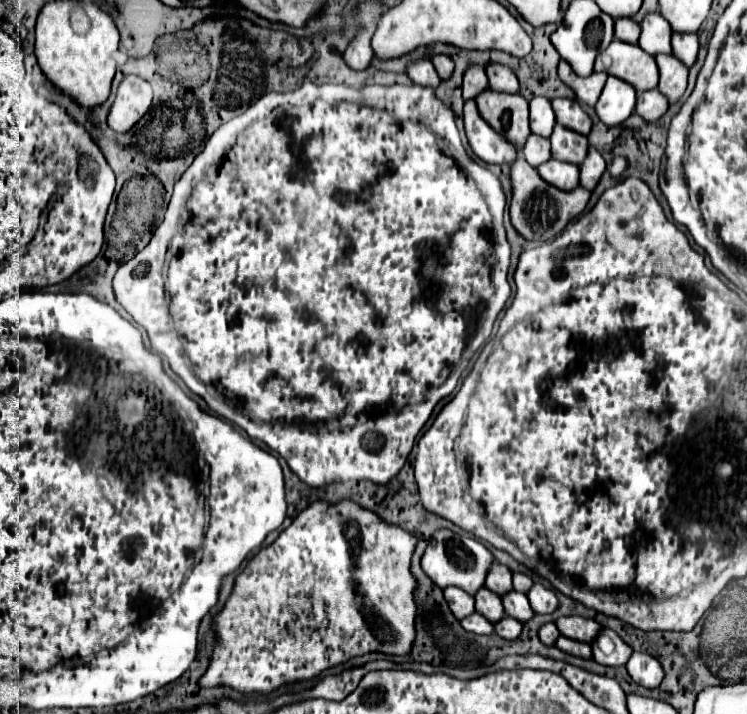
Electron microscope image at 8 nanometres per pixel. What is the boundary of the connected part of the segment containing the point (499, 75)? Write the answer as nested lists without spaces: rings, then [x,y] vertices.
[[[488,64],[486,76],[490,80],[490,90],[498,90],[504,94],[516,94],[518,92],[518,78],[514,72],[502,64]]]

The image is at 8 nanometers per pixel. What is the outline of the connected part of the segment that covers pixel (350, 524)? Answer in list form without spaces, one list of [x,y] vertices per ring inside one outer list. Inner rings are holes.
[[[316,500],[312,502],[308,508],[304,508],[294,522],[280,532],[280,536],[276,538],[276,542],[272,542],[270,546],[262,548],[258,554],[254,554],[246,568],[236,576],[232,594],[228,596],[224,608],[212,618],[214,624],[214,634],[216,634],[216,644],[210,656],[210,664],[204,672],[204,676],[198,680],[200,688],[214,688],[214,686],[228,686],[238,690],[240,694],[270,694],[276,688],[284,686],[284,684],[294,684],[294,682],[302,682],[302,680],[312,680],[316,676],[320,676],[324,670],[334,668],[338,664],[348,662],[354,656],[364,656],[368,652],[382,652],[382,654],[390,654],[390,656],[408,656],[412,652],[412,644],[416,638],[416,628],[414,628],[414,618],[416,618],[416,606],[414,606],[414,586],[418,586],[416,578],[410,574],[410,562],[412,562],[412,554],[416,550],[418,538],[394,524],[382,522],[382,518],[378,518],[374,512],[358,506],[352,500],[340,500],[336,504],[324,502],[324,500]],[[284,626],[292,626],[290,634],[284,634]]]

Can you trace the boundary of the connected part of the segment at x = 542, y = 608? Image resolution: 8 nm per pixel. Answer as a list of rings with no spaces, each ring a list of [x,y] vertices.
[[[536,582],[532,586],[532,590],[528,592],[528,600],[530,600],[530,606],[536,614],[552,614],[558,608],[556,594],[550,588],[542,586],[540,582]]]

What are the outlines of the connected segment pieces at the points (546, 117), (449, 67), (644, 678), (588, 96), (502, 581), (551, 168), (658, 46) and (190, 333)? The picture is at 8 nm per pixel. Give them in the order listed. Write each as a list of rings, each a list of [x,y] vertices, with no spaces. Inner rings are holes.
[[[542,96],[532,98],[530,100],[530,130],[532,130],[532,134],[548,138],[552,134],[554,124],[556,124],[556,118],[554,118],[550,100],[546,100]]]
[[[434,56],[434,58],[432,58],[432,64],[434,64],[440,80],[448,80],[448,78],[452,76],[454,62],[452,62],[448,56]]]
[[[634,652],[630,656],[626,668],[628,668],[628,674],[632,676],[632,680],[648,690],[658,688],[664,678],[664,670],[662,670],[660,662],[644,652]]]
[[[560,60],[560,64],[558,64],[558,76],[568,88],[574,90],[578,100],[588,104],[588,106],[594,106],[598,102],[598,96],[600,96],[600,92],[604,88],[604,82],[608,78],[608,74],[604,74],[604,72],[600,72],[600,74],[594,72],[586,78],[576,76],[574,70],[570,68],[570,64],[564,62],[564,60]]]
[[[494,562],[486,578],[486,588],[490,588],[498,596],[508,594],[512,590],[512,572],[506,566]]]
[[[548,160],[542,166],[538,166],[538,174],[542,174],[544,182],[550,182],[552,186],[558,186],[560,190],[572,190],[578,186],[578,166],[560,162],[560,160]]]
[[[658,12],[648,14],[640,26],[642,26],[642,34],[640,34],[638,46],[642,50],[646,50],[646,54],[656,56],[656,54],[670,54],[672,52],[670,24]]]
[[[306,82],[294,92],[266,94],[256,104],[266,104],[264,110],[268,110],[268,114],[258,118],[256,122],[250,122],[250,126],[244,126],[238,116],[220,126],[208,138],[204,152],[208,152],[214,162],[206,166],[206,160],[198,156],[178,180],[164,222],[156,228],[150,244],[130,262],[118,268],[114,276],[116,300],[124,306],[124,310],[134,318],[136,324],[146,328],[152,350],[168,358],[170,368],[194,394],[202,396],[218,416],[242,428],[252,440],[262,440],[272,450],[276,450],[302,482],[310,486],[322,486],[340,480],[372,480],[376,484],[386,484],[404,468],[414,440],[422,426],[428,422],[434,406],[456,388],[460,374],[470,360],[468,356],[472,356],[490,338],[492,324],[511,294],[507,279],[510,244],[502,226],[502,210],[506,202],[500,190],[500,182],[489,172],[486,164],[476,162],[467,154],[461,137],[458,136],[454,112],[434,96],[432,88],[422,88],[416,84],[370,84],[356,90],[350,86],[316,86],[312,82]],[[446,146],[450,146],[450,156],[442,152],[446,150]],[[454,152],[462,152],[462,166],[456,158],[452,158]],[[462,168],[474,180],[470,180]]]

